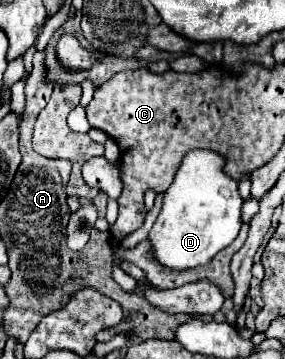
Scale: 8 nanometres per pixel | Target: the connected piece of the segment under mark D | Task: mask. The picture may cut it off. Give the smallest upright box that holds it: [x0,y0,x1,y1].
[149,149,241,269]

